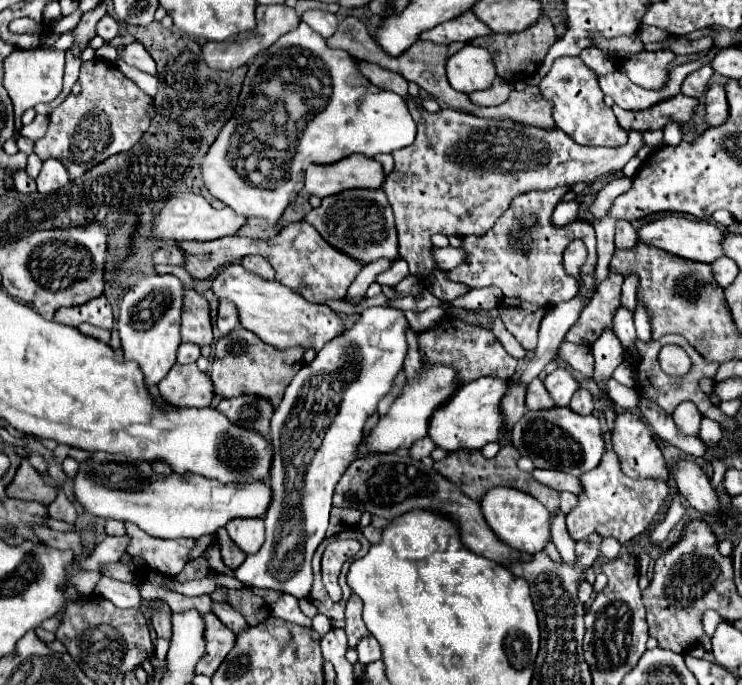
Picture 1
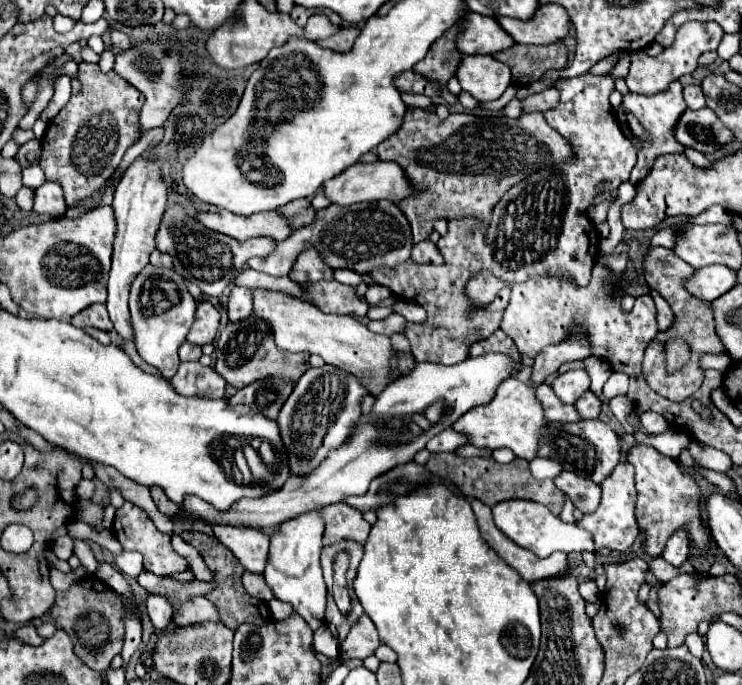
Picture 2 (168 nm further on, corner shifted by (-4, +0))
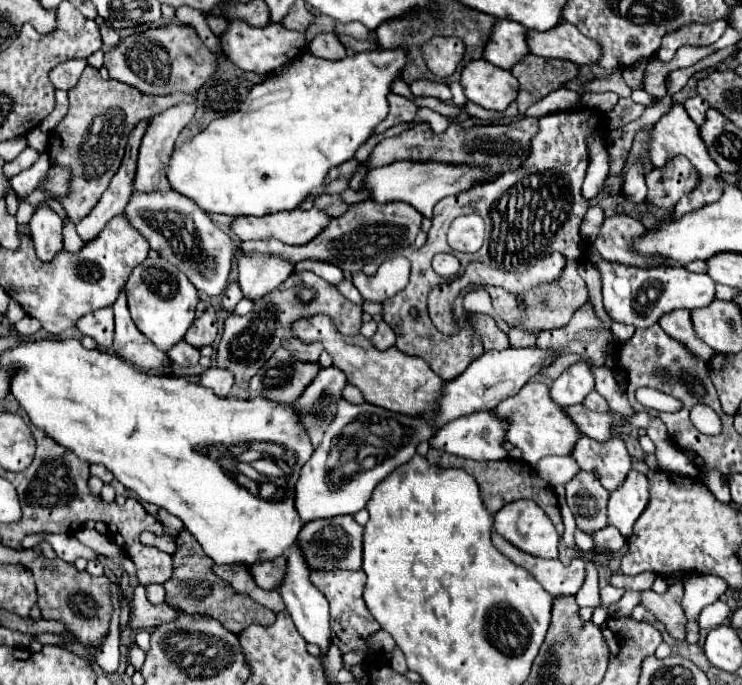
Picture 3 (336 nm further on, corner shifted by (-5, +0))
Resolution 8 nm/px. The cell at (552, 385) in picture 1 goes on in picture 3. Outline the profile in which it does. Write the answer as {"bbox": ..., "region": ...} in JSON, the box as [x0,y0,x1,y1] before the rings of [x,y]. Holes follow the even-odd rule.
{"bbox":[550,363,594,407],"region":[[[586,363],[570,365],[550,387],[550,397],[560,407],[578,405],[594,389],[594,377]]]}

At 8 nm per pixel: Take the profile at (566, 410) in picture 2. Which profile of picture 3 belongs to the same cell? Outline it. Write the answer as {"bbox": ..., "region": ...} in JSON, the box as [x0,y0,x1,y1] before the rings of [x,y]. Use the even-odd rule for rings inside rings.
{"bbox":[564,405,612,441],"region":[[[584,405],[564,407],[564,411],[584,435],[598,439],[598,441],[604,441],[610,437],[610,433],[612,433],[610,413],[594,413],[590,409],[586,409]]]}

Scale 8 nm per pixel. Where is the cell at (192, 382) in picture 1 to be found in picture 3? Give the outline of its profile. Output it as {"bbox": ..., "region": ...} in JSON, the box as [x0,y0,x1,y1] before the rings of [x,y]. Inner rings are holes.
{"bbox":[200,367,234,397],"region":[[[210,367],[200,375],[200,385],[212,389],[218,397],[228,397],[232,383],[234,383],[234,377],[228,369]]]}

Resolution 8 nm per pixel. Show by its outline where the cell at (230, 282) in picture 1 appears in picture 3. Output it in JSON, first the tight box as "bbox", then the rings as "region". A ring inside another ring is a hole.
{"bbox":[292,315,442,415],"region":[[[314,315],[310,319],[294,321],[292,333],[306,343],[320,341],[324,345],[324,351],[332,357],[332,365],[346,373],[348,383],[362,391],[366,403],[408,415],[428,415],[436,405],[442,389],[442,379],[434,375],[426,361],[422,361],[420,357],[408,357],[396,347],[390,347],[386,351],[374,349],[374,345],[370,345],[370,339],[366,339],[364,335],[350,337],[340,333],[334,321],[326,315]]]}

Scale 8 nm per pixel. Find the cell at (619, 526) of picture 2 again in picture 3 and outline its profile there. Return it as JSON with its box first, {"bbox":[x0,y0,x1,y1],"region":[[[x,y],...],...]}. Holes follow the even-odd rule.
{"bbox":[608,469,648,539],"region":[[[632,469],[626,475],[626,481],[618,489],[614,489],[614,493],[610,493],[608,523],[614,525],[622,533],[622,537],[628,539],[632,535],[634,521],[640,517],[646,503],[648,503],[648,481],[640,471]]]}

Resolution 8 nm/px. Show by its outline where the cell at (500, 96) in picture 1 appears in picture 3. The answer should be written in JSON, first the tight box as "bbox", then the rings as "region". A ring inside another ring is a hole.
{"bbox":[524,89,580,117],"region":[[[558,89],[554,93],[550,93],[546,99],[536,101],[536,105],[530,105],[524,113],[524,117],[542,117],[554,111],[566,111],[566,109],[574,109],[580,103],[580,95],[576,91],[570,89]]]}

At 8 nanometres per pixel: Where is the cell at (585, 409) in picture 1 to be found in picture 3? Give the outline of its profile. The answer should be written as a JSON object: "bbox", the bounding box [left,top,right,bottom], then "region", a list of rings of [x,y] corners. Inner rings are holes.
{"bbox":[582,391,608,413],"region":[[[592,391],[592,393],[584,399],[582,405],[588,407],[590,411],[596,411],[596,413],[606,413],[606,411],[608,411],[608,403],[606,403],[606,399],[604,399],[602,395],[598,395],[596,391]]]}

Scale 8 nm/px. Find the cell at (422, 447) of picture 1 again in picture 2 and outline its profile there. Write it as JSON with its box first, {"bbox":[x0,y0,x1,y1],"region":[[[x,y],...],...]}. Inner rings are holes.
{"bbox":[427,427,469,453],"region":[[[453,427],[441,431],[439,435],[435,435],[429,443],[427,443],[427,449],[431,453],[439,453],[439,451],[457,451],[459,447],[463,445],[469,445],[469,439],[465,433],[459,433],[455,431]]]}

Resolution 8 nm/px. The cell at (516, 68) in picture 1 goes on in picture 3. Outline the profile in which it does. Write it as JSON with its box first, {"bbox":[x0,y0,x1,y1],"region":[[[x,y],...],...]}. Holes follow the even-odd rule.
{"bbox":[512,53,578,115],"region":[[[532,53],[522,57],[522,61],[518,61],[518,65],[514,65],[512,69],[512,75],[520,83],[520,91],[518,91],[520,115],[534,101],[566,85],[572,77],[576,77],[576,73],[578,73],[578,65],[574,65],[572,61],[546,59]]]}

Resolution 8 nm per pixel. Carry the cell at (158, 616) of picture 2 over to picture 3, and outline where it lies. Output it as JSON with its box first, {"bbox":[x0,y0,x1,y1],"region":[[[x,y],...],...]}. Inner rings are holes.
{"bbox":[146,585,164,605],"region":[[[148,585],[146,593],[148,593],[148,601],[152,605],[162,605],[164,603],[164,587],[162,585]]]}

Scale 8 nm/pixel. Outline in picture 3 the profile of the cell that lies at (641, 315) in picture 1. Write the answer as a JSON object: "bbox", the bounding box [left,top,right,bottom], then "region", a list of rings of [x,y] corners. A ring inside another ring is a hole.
{"bbox":[658,309,714,361],"region":[[[674,309],[674,313],[662,315],[662,319],[658,323],[670,337],[674,337],[682,345],[686,345],[694,355],[702,357],[704,361],[710,361],[710,357],[714,357],[714,349],[710,349],[706,343],[702,343],[700,337],[694,333],[694,325],[690,321],[690,311]]]}

